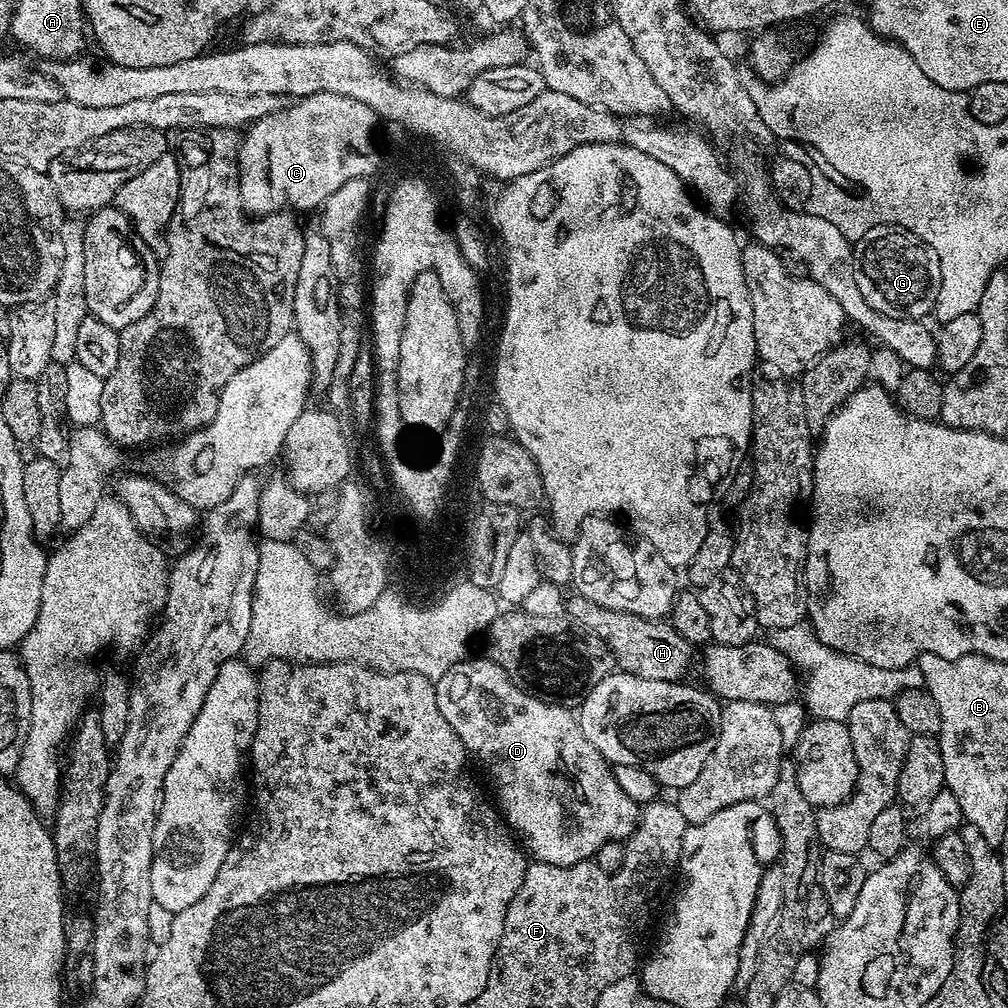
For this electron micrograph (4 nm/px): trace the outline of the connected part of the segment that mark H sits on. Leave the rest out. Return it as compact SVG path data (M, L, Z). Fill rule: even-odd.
M591 605L590 612L592 612L590 630L608 643L619 671L629 672L630 675L649 682L679 681L687 677L684 675L692 664L694 646L686 638L682 638L682 634L678 634L678 630L674 630L671 623L635 616L630 612L615 612L614 609L598 605Z

